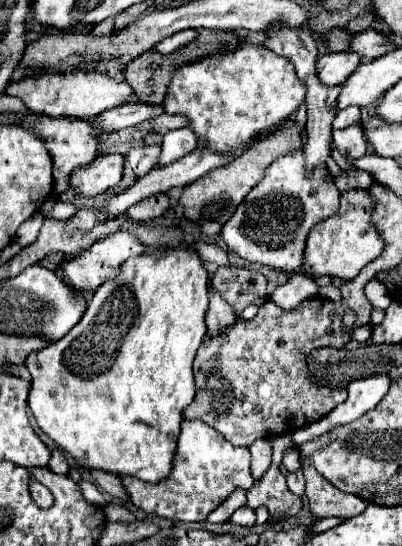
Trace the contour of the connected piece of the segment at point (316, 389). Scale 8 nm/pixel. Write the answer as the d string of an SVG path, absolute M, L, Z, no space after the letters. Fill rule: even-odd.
M325 297L309 299L289 312L267 301L251 321L237 321L217 337L207 335L193 363L197 395L183 411L185 419L199 419L217 429L231 445L249 447L255 439L283 435L285 429L297 431L325 417L345 401L347 391L313 383L307 373L307 355L319 347L341 349L351 341L351 331L343 331L345 311L345 301L333 303ZM305 393L313 405L301 403Z

